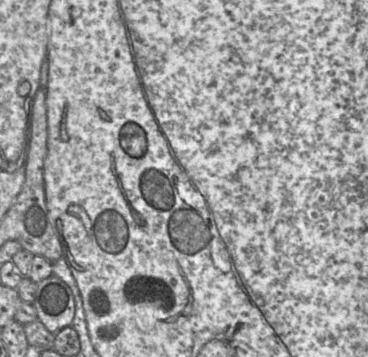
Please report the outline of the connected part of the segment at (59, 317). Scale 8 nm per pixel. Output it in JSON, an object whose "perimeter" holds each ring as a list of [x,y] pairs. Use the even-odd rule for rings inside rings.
{"perimeter":[[[57,276],[37,283],[35,300],[32,303],[38,320],[55,335],[71,326],[75,315],[75,300],[68,285]]]}

